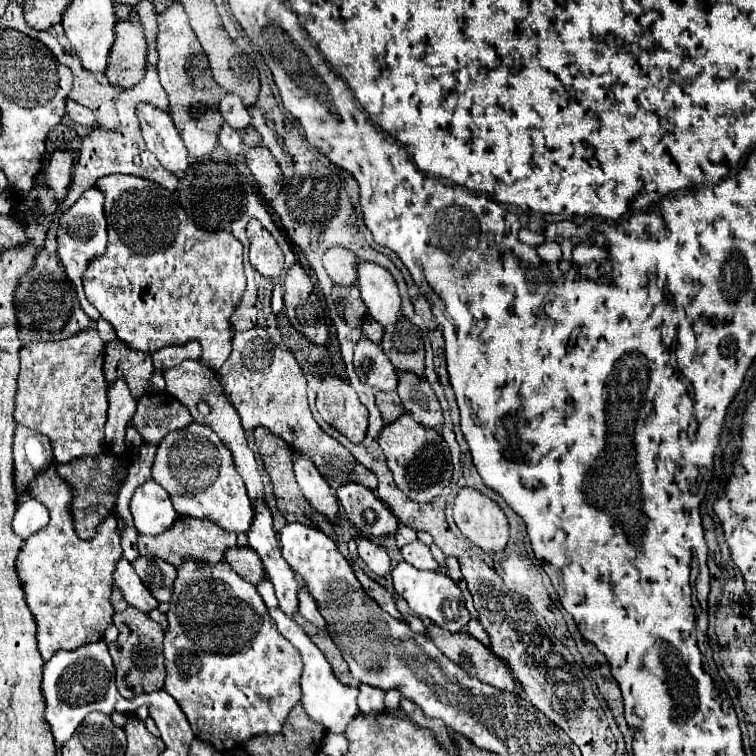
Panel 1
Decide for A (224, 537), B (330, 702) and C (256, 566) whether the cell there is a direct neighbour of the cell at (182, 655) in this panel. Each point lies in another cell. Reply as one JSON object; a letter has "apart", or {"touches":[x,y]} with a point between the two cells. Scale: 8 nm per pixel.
{"A":{"touches":[199,562]},"B":{"touches":[284,638]},"C":{"touches":[238,574]}}

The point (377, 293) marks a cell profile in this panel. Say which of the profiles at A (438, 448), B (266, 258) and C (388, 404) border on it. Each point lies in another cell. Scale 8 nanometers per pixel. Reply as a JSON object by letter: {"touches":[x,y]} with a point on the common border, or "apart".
{"A":"apart","B":"apart","C":"apart"}

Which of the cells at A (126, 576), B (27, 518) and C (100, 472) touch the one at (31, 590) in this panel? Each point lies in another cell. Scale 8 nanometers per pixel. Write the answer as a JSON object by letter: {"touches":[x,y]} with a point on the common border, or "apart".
{"A":{"touches":[113,570]},"B":{"touches":[48,512]},"C":{"touches":[71,504]}}

